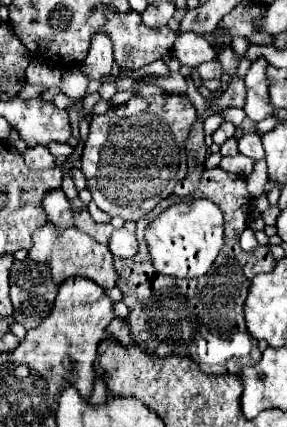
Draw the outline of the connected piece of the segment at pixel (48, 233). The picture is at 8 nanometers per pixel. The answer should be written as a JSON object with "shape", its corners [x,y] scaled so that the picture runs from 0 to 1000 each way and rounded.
{"shape":[[[167,518],[153,532],[118,541],[118,574],[98,588],[98,602],[118,611],[146,611],[167,616],[181,630],[181,649],[195,653],[195,663],[216,663],[237,644],[272,644],[272,649],[300,649],[334,658],[348,672],[383,677],[404,667],[404,635],[390,621],[390,593],[369,574],[334,569],[334,560],[321,560],[314,550],[293,550],[293,541],[244,532],[216,546],[195,541],[195,532]]]}

